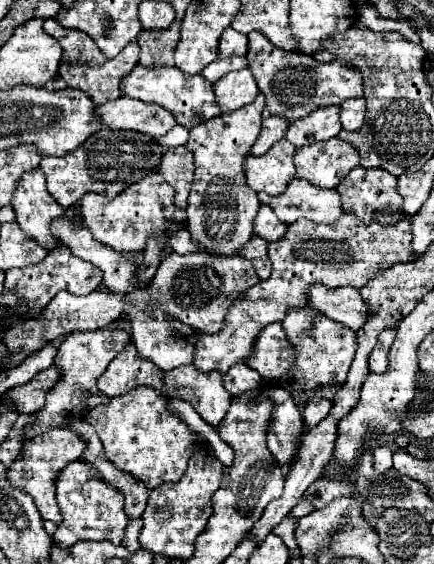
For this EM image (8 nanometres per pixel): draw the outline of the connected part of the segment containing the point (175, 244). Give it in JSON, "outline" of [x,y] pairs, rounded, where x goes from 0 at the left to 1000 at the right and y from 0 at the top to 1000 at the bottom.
{"outline":[[[415,406],[396,424],[392,424],[392,441],[401,449],[415,449],[415,452],[438,452],[438,449],[479,449],[470,441],[452,441],[452,434],[442,431],[442,420],[438,420],[438,410],[433,406]]]}

